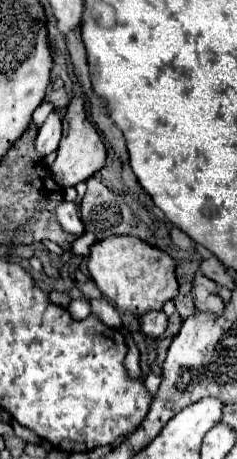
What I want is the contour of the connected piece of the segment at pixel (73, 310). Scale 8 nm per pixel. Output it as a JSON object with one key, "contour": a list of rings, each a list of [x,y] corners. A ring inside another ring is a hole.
{"contour":[[[75,299],[71,301],[71,305],[67,307],[73,319],[85,319],[89,315],[89,301],[87,299]]]}

